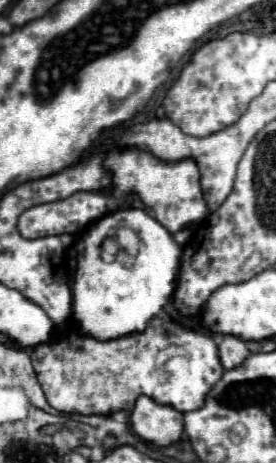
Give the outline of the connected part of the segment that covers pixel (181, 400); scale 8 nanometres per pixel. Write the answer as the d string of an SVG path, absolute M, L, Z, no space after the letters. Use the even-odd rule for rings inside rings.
M159 317L151 319L143 333L129 333L111 341L99 341L91 335L79 335L73 329L63 329L51 341L41 343L31 353L33 369L39 385L45 391L49 405L61 413L97 413L131 411L135 399L143 393L159 405L169 405L177 411L199 409L209 389L223 375L223 365L217 355L217 345L209 335L187 331ZM167 345L179 345L193 359L193 371L163 375L157 363L157 351Z

